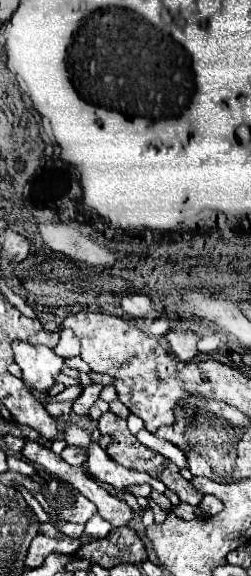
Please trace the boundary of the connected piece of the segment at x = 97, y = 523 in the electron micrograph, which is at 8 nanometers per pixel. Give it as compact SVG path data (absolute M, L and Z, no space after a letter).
M95 514L87 524L85 524L85 530L83 530L83 536L85 540L81 540L81 546L85 546L89 540L101 540L103 536L107 536L111 530L111 524L107 520L103 520L99 514Z

